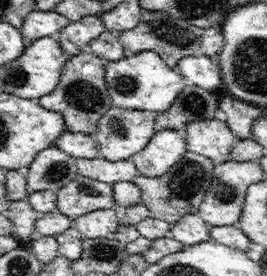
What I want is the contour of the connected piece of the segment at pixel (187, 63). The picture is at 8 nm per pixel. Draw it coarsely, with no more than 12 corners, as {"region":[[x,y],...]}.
{"region":[[198,54],[181,58],[176,69],[187,82],[223,87],[220,66]]}

